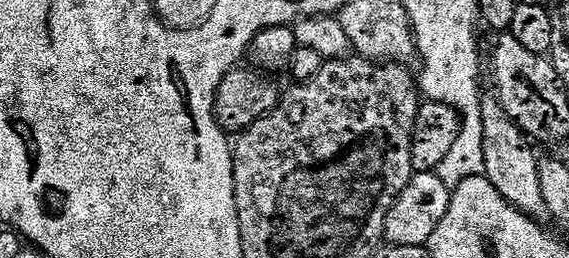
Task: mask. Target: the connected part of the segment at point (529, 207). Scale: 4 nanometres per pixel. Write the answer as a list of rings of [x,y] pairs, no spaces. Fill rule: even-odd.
[[[485,101],[480,104],[480,126],[485,178],[491,181],[491,185],[495,185],[497,192],[512,207],[537,223],[548,224],[551,218],[540,191],[539,155],[533,152],[534,144],[512,123],[505,110],[497,106],[496,102]]]

